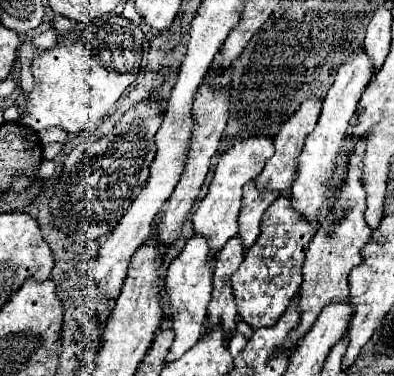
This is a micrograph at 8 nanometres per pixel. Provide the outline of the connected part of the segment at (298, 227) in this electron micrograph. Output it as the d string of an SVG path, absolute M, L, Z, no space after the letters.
M282 195L278 197L264 213L262 217L262 227L260 227L260 235L256 239L256 243L244 253L244 261L240 265L240 269L232 275L232 291L234 291L234 299L238 305L238 315L242 321L246 321L250 327L258 329L258 327L272 327L276 323L276 319L286 311L294 291L298 291L300 283L302 283L302 263L304 263L304 255L308 249L310 239L316 233L316 227L310 225L302 215L298 215L292 205L290 205L290 197Z

